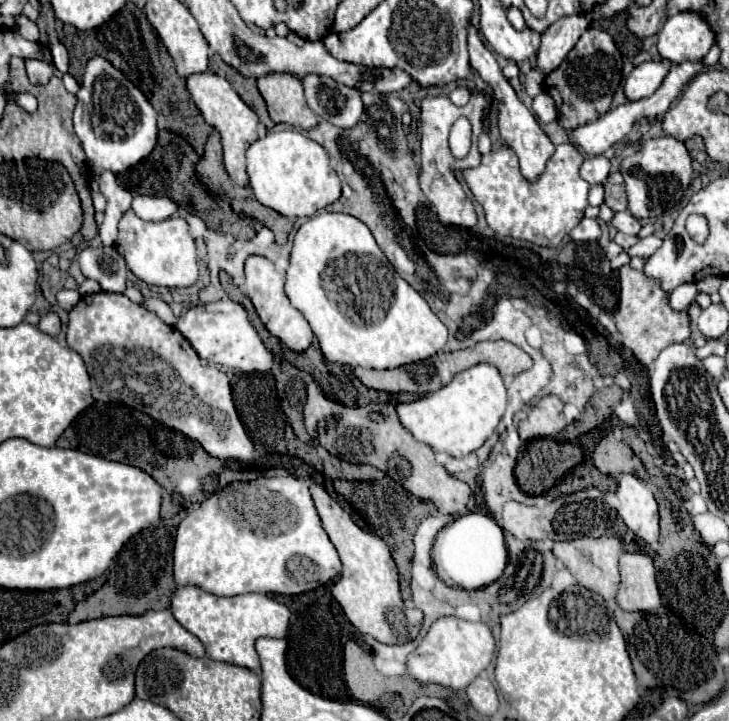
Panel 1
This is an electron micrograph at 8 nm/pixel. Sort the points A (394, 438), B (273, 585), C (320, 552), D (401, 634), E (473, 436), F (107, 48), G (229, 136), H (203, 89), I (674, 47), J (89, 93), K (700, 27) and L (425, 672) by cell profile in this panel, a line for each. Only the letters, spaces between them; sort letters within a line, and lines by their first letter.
A
B C
D
E
F
G H
I K
J
L

